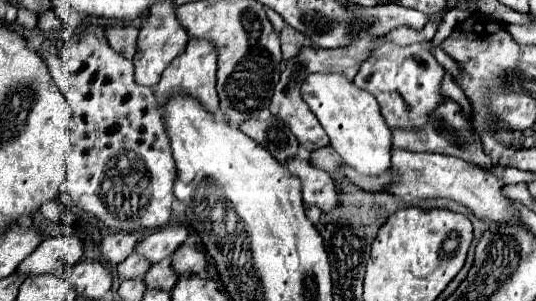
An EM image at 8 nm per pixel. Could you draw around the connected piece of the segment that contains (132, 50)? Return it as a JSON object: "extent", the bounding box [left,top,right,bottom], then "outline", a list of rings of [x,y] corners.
{"extent":[106,27,138,59],"outline":[[[112,27],[106,29],[106,37],[108,43],[114,51],[118,51],[122,57],[126,59],[134,59],[132,55],[136,55],[136,47],[138,47],[138,29],[136,27]]]}

